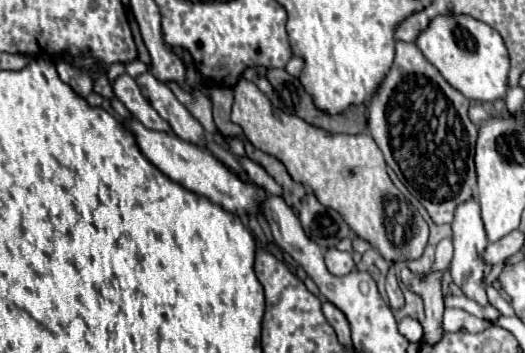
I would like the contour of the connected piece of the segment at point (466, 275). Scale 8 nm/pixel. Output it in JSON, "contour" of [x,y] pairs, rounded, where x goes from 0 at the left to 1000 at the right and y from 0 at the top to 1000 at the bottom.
{"contour":[[[897,564],[890,575],[882,575],[870,603],[867,603],[867,620],[863,620],[863,694],[867,694],[867,722],[863,722],[863,739],[859,739],[859,785],[863,785],[863,802],[882,819],[886,841],[909,853],[912,864],[931,864],[931,847],[928,847],[928,830],[924,830],[924,739],[916,734],[916,717],[924,711],[924,700],[931,694],[928,671],[924,671],[924,649],[920,649],[920,626],[916,626],[916,609],[912,609],[912,575],[909,564]]]}

